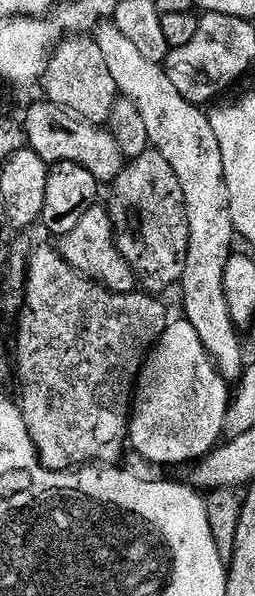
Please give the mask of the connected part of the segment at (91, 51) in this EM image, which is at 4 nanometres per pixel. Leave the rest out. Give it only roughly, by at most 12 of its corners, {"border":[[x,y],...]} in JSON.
{"border":[[69,36],[43,97],[103,127],[118,91],[95,37]]}

